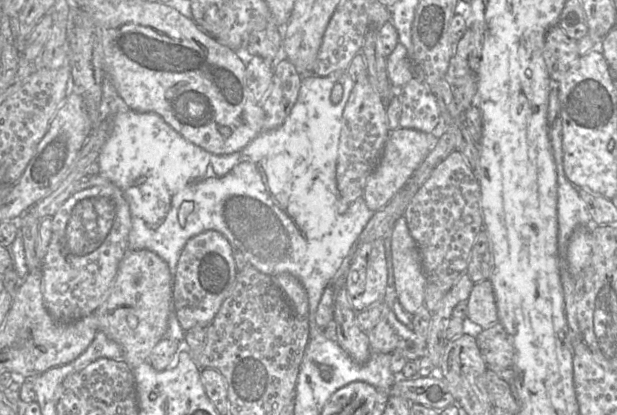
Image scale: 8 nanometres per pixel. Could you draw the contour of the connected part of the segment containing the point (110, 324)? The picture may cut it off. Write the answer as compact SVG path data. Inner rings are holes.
M142 249L126 251L106 298L94 313L99 330L121 346L123 359L134 369L149 361L152 349L164 338L172 310L173 283L169 267L156 253Z

